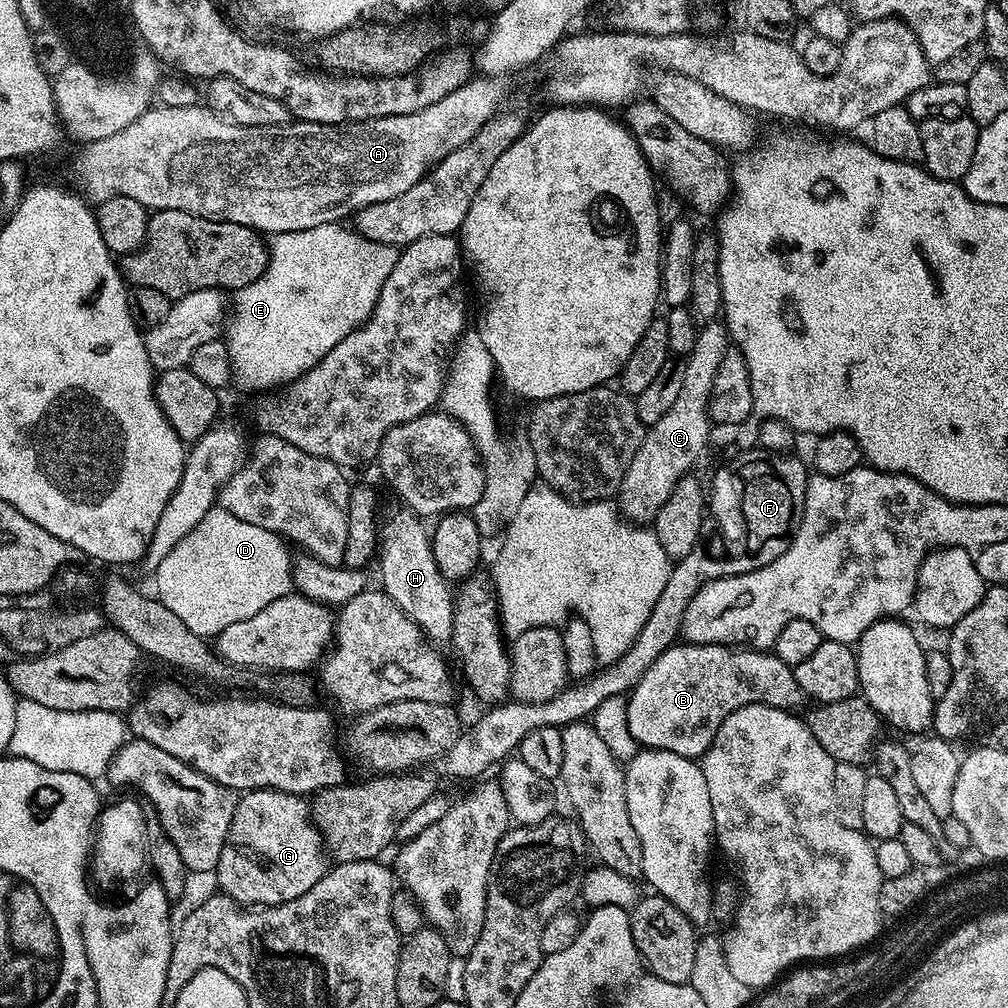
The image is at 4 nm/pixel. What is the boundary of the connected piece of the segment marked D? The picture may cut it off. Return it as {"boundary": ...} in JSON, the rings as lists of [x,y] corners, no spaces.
{"boundary":[[[213,506],[206,518],[162,558],[162,562],[154,569],[158,599],[163,602],[186,626],[197,630],[215,629],[230,622],[242,622],[242,618],[250,618],[262,610],[270,602],[289,595],[292,583],[293,559],[288,558],[289,545],[275,532],[262,526],[250,526],[250,522],[242,522],[242,518],[234,518],[225,508]]]}

